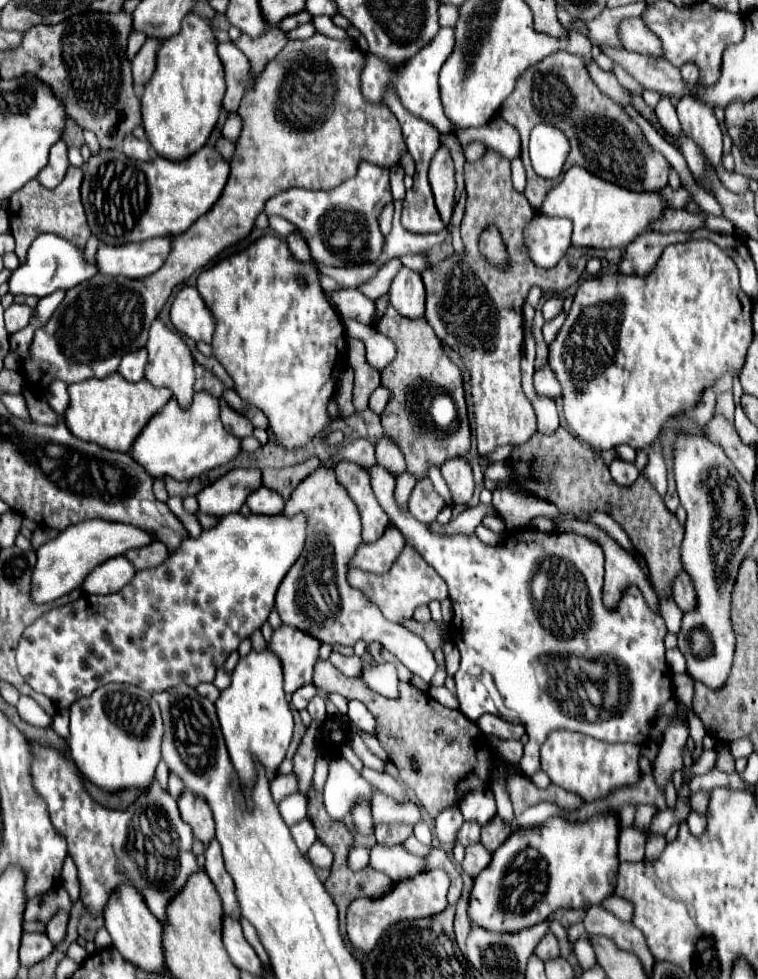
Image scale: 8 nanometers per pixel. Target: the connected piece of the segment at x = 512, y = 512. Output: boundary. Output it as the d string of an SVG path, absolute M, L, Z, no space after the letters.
M493 491L493 509L495 513L505 519L505 523L509 525L509 531L515 529L523 529L529 527L529 523L543 515L543 517L555 517L559 515L559 509L551 503L545 503L541 499L529 497L529 495L521 495L521 493L513 493L513 491Z

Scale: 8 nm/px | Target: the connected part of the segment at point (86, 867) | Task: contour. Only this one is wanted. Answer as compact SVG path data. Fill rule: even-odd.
M29 739L29 745L31 745L31 755L33 755L31 777L33 777L35 791L45 799L55 831L63 835L67 841L67 855L77 865L81 901L91 913L91 917L103 917L103 909L109 901L111 891L117 889L121 883L131 883L143 895L143 901L147 903L151 913L159 919L159 923L165 925L169 901L183 889L183 885L193 873L201 871L201 867L195 861L195 855L191 853L191 843L193 843L191 827L183 823L179 809L177 809L177 801L167 791L163 791L157 783L153 783L147 789L147 793L141 795L139 801L135 801L127 811L105 809L99 803L94 802L87 791L82 788L82 776L71 759L69 748L64 752L59 752L59 749L55 747L45 747L39 741L31 741L31 739ZM147 809L157 809L159 813L163 813L173 823L173 829L179 833L179 869L177 869L177 875L171 881L165 881L161 887L153 887L147 877L141 877L133 855L127 853L125 849L131 819Z

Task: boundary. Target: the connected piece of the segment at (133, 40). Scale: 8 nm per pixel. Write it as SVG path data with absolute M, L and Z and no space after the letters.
M131 33L129 35L129 47L127 47L127 57L133 59L135 53L139 51L139 47L145 43L147 37L143 37L143 33Z

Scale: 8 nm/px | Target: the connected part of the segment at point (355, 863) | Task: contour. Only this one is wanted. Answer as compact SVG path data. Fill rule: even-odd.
M355 847L349 853L349 867L353 871L361 871L367 865L369 865L369 849L367 847Z

